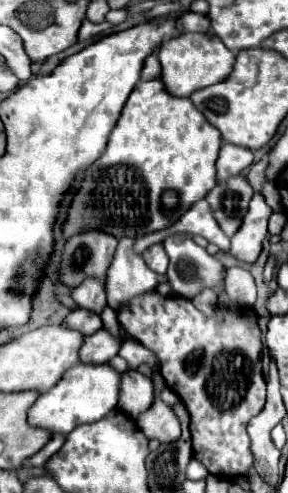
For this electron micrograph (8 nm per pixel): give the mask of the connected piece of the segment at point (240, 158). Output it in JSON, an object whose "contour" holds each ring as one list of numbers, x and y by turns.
{"contour":[[223,145,217,159,217,181,223,183,239,173,243,173,253,163,253,153,245,147]]}

